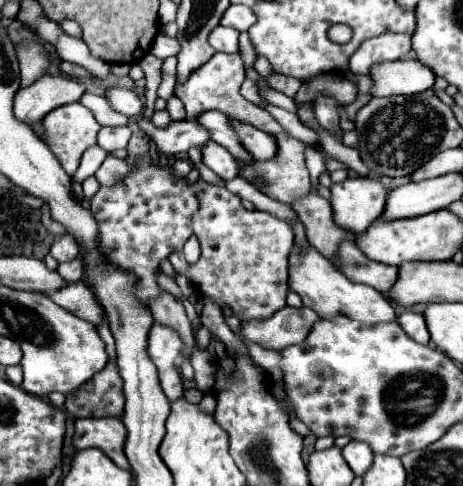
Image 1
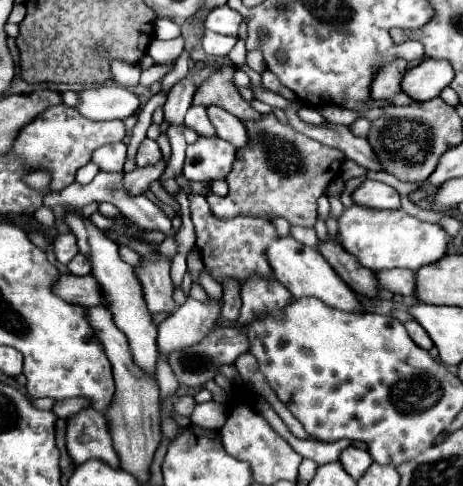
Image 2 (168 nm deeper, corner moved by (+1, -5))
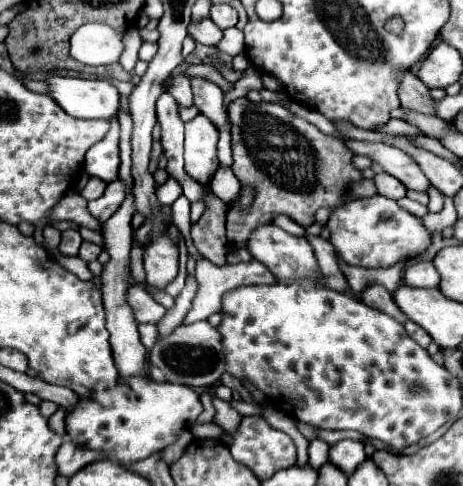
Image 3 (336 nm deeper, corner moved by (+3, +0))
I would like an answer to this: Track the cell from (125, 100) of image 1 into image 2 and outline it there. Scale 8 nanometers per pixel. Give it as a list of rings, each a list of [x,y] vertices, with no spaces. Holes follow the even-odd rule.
[[[105,83],[91,87],[79,93],[81,103],[77,105],[79,113],[93,121],[113,121],[127,119],[139,109],[139,97],[127,87]]]

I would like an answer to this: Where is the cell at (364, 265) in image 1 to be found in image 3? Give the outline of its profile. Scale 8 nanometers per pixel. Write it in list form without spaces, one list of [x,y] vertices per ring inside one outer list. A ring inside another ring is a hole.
[[[417,260],[409,264],[403,272],[403,282],[417,288],[439,288],[439,280],[441,276],[433,266],[433,262],[425,262],[425,260]]]

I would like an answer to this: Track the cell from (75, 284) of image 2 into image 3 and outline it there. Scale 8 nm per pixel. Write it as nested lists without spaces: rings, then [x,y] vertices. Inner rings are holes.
[[[131,286],[129,288],[129,304],[135,312],[135,318],[139,322],[149,322],[149,324],[157,324],[163,316],[165,316],[165,308],[161,304],[157,304],[143,288],[139,286]]]

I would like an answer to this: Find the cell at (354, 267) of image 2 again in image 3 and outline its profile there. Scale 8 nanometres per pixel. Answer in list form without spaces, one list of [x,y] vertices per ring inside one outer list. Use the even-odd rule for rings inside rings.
[[[379,284],[369,286],[369,288],[363,292],[361,300],[363,300],[367,306],[373,306],[373,308],[377,308],[377,310],[393,316],[393,318],[395,318],[397,322],[401,322],[401,324],[405,324],[405,320],[407,320],[405,314],[401,314],[401,310],[397,310],[397,304],[393,302],[393,298],[391,298],[391,294],[387,292],[385,286],[379,286]]]

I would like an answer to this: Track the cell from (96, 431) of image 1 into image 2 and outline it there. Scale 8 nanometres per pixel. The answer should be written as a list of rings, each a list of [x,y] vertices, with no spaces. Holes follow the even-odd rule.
[[[95,409],[79,411],[79,415],[69,417],[65,441],[75,465],[87,459],[103,459],[111,467],[119,467],[119,455],[113,449],[107,419]]]

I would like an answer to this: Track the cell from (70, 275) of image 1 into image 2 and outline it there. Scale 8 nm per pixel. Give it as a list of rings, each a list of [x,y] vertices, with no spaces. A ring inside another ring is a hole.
[[[75,255],[75,259],[71,259],[71,263],[67,263],[67,269],[71,275],[87,275],[91,271],[91,265],[83,255]]]

